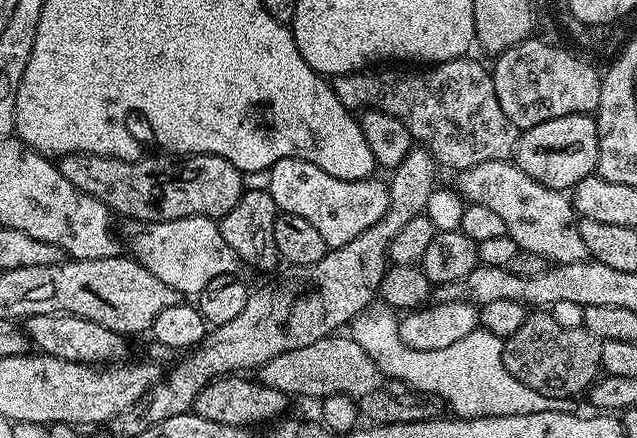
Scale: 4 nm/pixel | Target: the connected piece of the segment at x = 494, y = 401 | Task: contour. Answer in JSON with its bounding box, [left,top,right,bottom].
[352,303,575,419]

